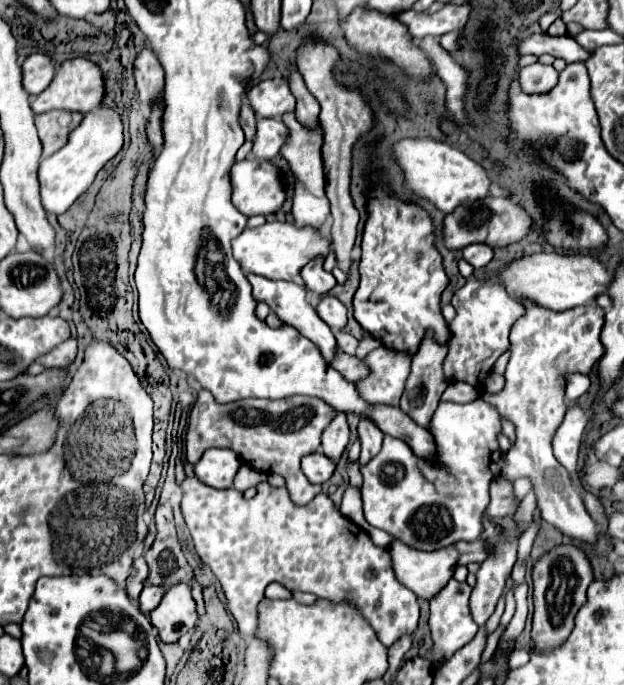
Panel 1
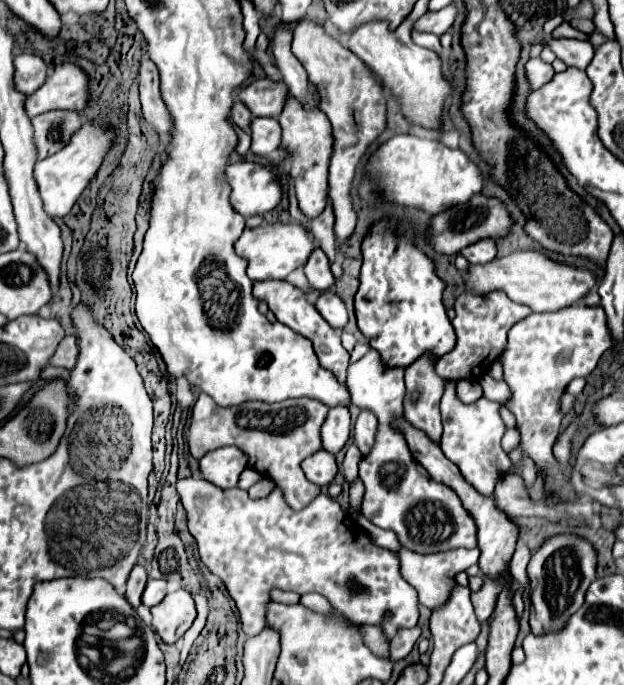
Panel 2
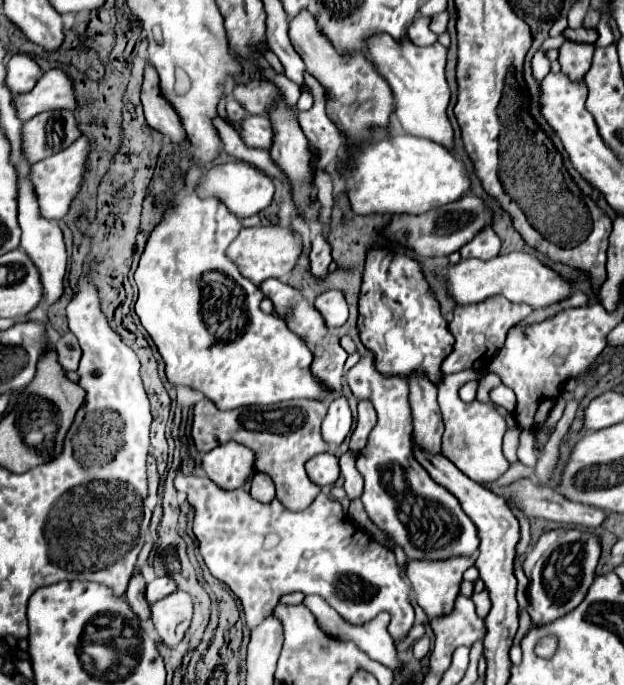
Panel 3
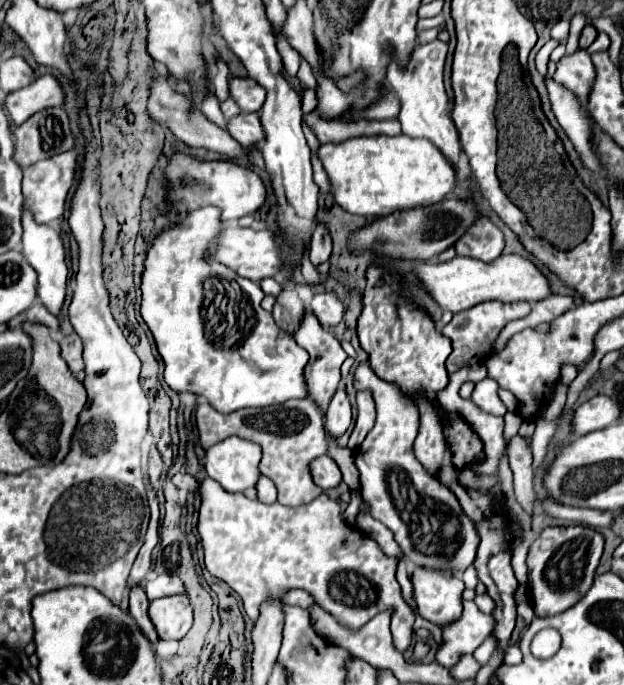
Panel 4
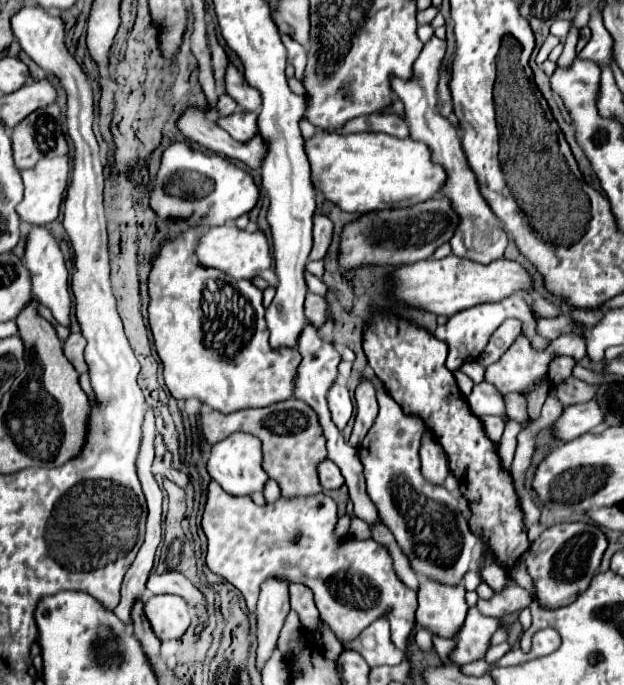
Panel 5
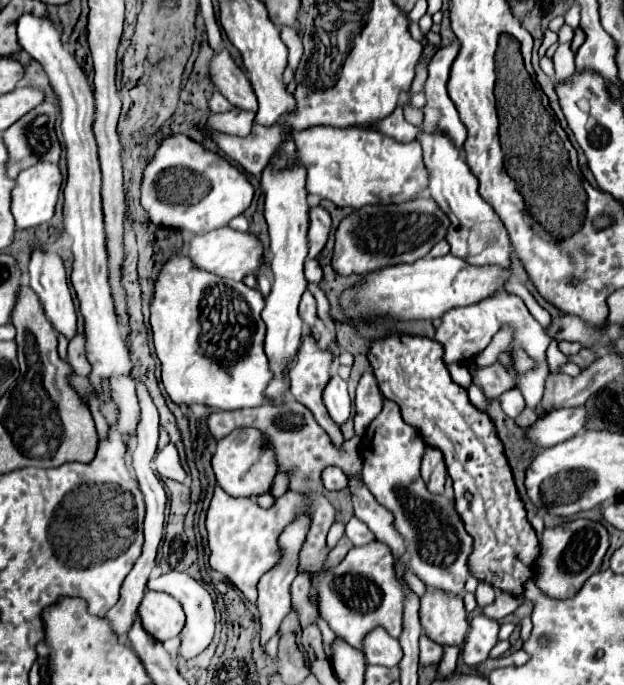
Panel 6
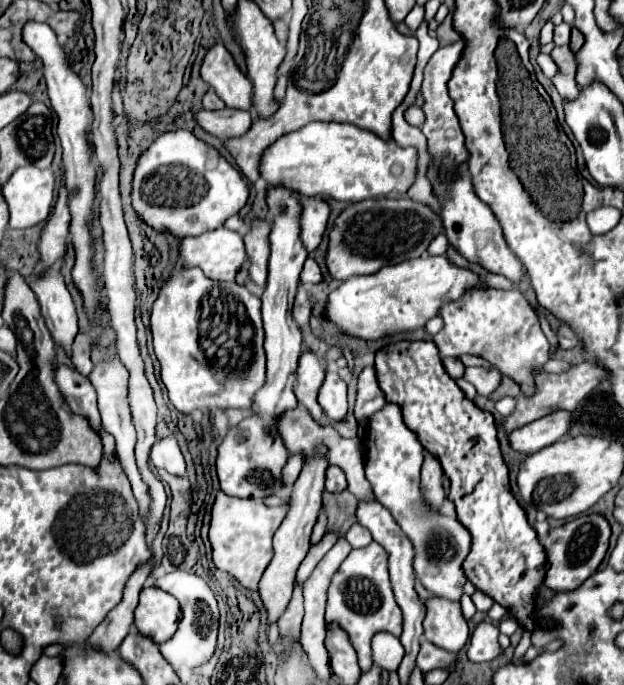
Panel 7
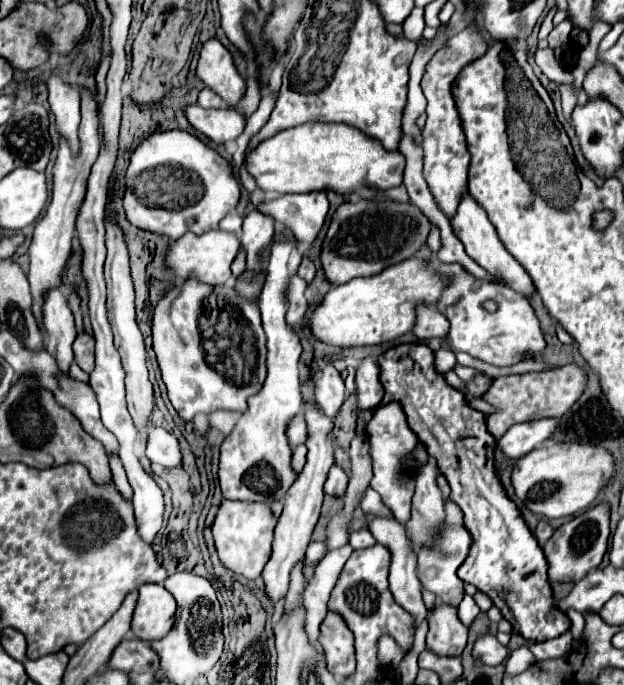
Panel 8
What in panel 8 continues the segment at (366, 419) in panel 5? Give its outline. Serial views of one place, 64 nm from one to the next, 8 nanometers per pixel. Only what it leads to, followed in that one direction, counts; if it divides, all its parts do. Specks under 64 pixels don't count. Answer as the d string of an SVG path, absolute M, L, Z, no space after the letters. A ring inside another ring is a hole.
M364 358L356 370L356 396L360 410L372 410L382 402L384 388L380 382L380 366L372 358Z

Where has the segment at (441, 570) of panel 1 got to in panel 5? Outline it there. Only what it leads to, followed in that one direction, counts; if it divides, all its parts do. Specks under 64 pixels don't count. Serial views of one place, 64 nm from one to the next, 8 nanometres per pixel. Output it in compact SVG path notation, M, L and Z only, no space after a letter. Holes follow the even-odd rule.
M420 580L420 590L418 590L418 610L416 610L416 622L430 630L434 636L440 638L456 638L460 632L468 606L464 602L464 586L444 586L436 584L434 580Z

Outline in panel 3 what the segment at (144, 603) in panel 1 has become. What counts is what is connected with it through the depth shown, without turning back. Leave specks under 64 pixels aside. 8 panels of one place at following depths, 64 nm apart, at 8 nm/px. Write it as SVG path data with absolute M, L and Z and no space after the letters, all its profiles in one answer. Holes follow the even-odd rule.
M162 576L162 578L156 578L152 580L148 586L146 586L146 600L150 604L154 604L156 600L160 598L166 598L168 594L176 592L176 582L170 578L170 576Z

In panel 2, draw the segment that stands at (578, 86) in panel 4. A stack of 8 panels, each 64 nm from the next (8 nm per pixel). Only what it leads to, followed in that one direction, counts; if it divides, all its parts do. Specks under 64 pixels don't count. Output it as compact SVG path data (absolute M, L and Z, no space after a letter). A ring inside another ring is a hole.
M554 38L548 42L548 46L566 66L574 66L578 70L586 70L586 66L590 64L594 56L594 46L582 40L564 40L564 38L556 40Z

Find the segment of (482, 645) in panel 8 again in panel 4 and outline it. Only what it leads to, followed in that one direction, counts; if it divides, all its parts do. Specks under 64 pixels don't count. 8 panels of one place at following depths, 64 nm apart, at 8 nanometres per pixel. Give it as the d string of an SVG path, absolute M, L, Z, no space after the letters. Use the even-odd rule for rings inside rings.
M464 600L462 618L456 624L444 628L444 646L438 648L436 660L452 668L466 654L472 654L494 630L494 618L486 616L478 610L478 606L470 600Z

